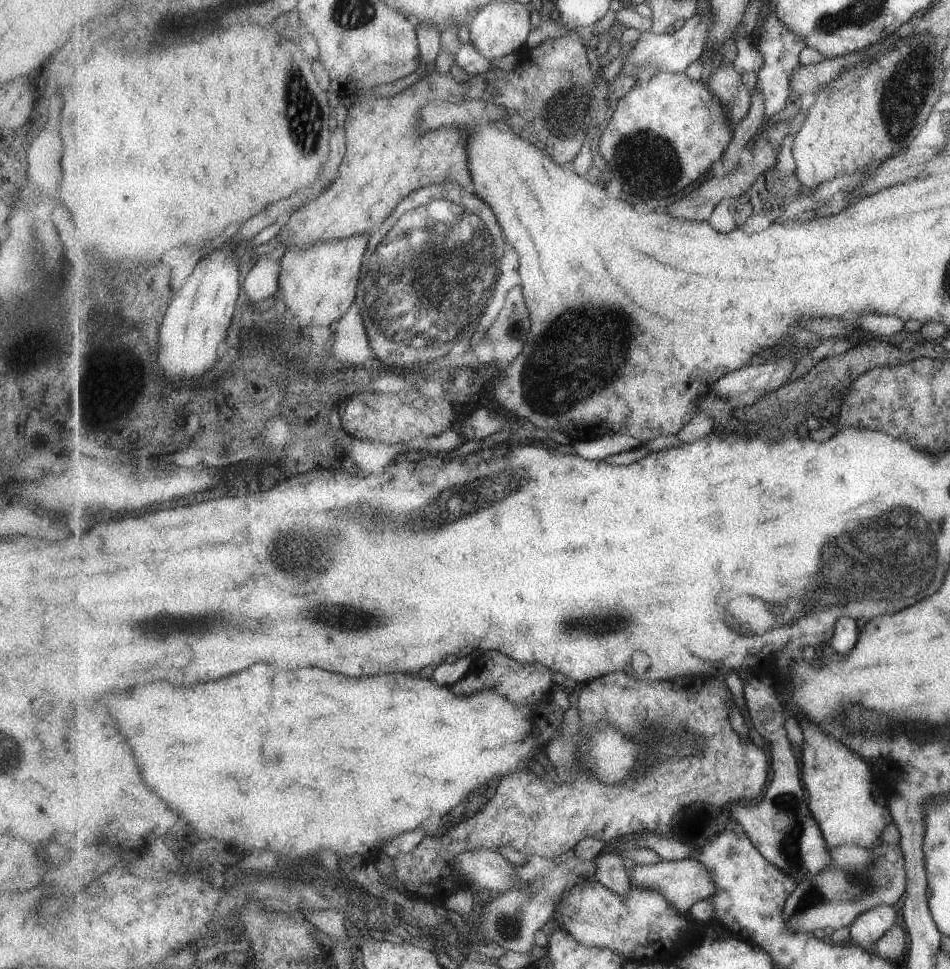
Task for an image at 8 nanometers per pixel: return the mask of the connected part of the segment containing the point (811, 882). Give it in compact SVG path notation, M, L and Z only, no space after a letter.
M881 843L873 850L861 848L859 845L844 844L835 847L831 852L834 860L832 866L820 872L819 875L803 879L787 899L783 914L787 920L786 923L793 931L812 933L817 928L827 931L837 930L842 926L849 928L860 914L868 911L871 907L875 908L878 904L893 906L906 889L904 858L898 844Z

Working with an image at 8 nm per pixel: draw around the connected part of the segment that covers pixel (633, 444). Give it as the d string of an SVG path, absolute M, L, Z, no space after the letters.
M611 433L600 436L599 438L574 440L571 445L579 456L586 459L603 461L607 456L613 456L613 454L619 454L619 452L627 452L627 450L633 450L633 448L639 448L643 446L643 443L638 438L633 438L633 436Z

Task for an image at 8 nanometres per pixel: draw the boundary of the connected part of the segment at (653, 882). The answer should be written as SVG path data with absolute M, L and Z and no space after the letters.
M695 857L676 861L663 860L656 865L632 864L629 866L629 874L633 887L662 892L668 898L670 906L674 906L678 911L684 913L689 912L695 902L710 899L718 891L712 872Z

